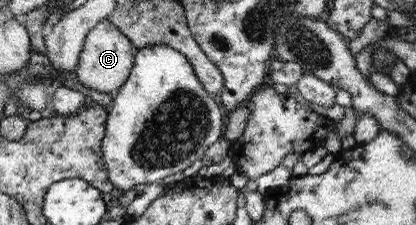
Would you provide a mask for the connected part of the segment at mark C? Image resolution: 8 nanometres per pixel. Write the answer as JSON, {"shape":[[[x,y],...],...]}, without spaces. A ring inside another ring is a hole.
{"shape":[[[103,19],[87,33],[78,63],[75,68],[76,74],[79,82],[82,82],[87,88],[108,93],[116,88],[121,88],[130,78],[134,67],[131,40],[120,31],[120,28],[117,28],[117,25]]]}

